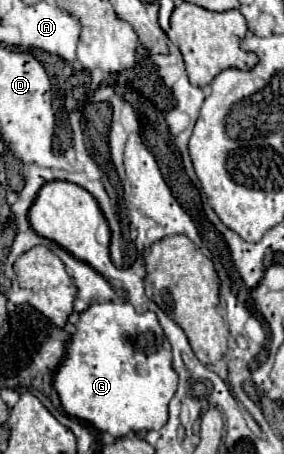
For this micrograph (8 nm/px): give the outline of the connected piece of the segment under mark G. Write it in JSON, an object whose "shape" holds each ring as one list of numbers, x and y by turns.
{"shape":[[92,302,80,314,76,332,72,334,66,356,54,372,52,384,60,396,62,408,94,426,98,432,108,432,114,438,140,430,158,430,168,420,168,402,176,394,178,374,172,368,172,348,162,332,154,312,138,314,128,302]]}

